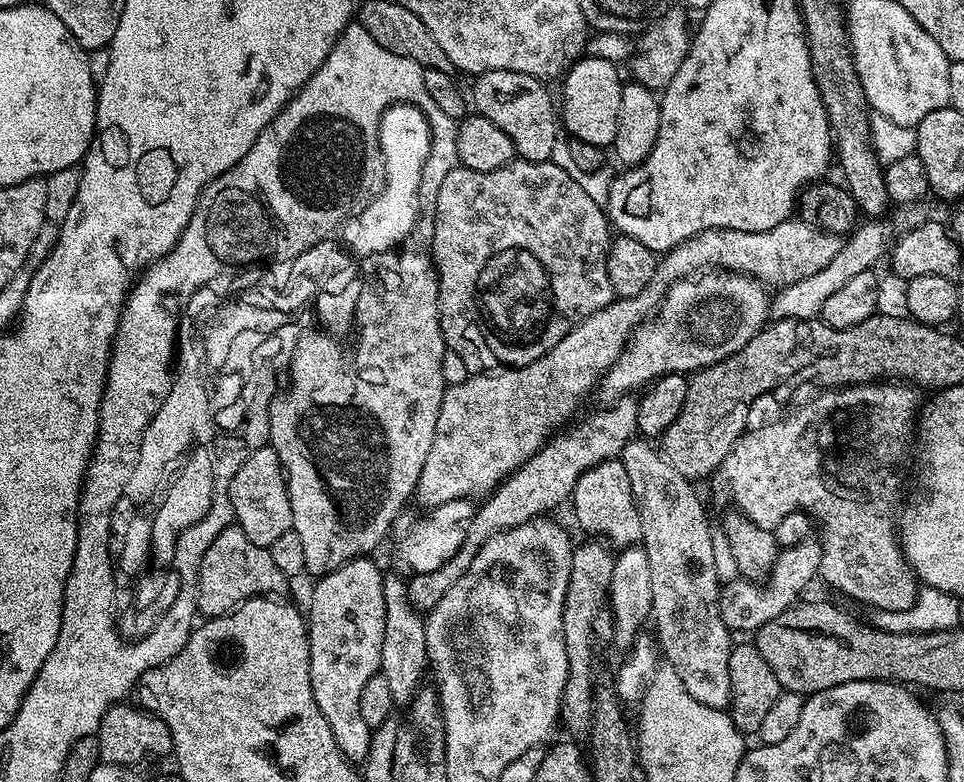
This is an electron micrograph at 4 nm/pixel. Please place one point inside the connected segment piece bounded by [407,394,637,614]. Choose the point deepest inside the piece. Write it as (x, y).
(549, 476)

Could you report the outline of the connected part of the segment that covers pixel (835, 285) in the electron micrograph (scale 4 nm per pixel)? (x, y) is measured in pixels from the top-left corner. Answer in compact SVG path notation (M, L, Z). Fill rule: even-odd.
M872 218L861 223L843 241L838 254L834 254L832 261L826 266L826 270L818 270L818 274L810 274L810 278L802 278L802 282L783 285L780 292L771 297L770 316L772 320L814 320L819 317L822 306L829 300L830 294L835 294L841 286L846 286L846 282L863 272L871 272L877 266L880 259L885 259L890 248L888 242L888 228L885 221L880 218Z

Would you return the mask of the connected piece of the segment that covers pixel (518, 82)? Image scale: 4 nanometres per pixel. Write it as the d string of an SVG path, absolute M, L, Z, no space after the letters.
M490 70L481 72L472 84L470 100L475 111L490 118L498 130L506 133L506 138L514 142L519 159L542 164L552 159L554 142L561 135L558 123L558 104L547 92L545 81L537 80L530 74L518 74L514 70Z

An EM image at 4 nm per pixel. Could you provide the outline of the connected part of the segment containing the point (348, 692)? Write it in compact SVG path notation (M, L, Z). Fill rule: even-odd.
M372 558L347 560L313 583L312 601L306 607L314 702L318 702L338 750L349 762L367 760L372 741L373 729L366 726L358 702L362 686L378 675L382 662L382 638L386 634L384 577Z

